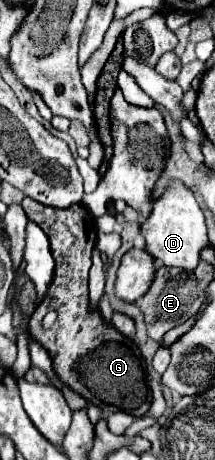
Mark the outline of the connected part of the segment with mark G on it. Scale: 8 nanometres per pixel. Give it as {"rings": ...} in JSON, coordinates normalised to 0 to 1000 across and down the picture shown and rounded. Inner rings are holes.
{"rings":[[[107,430],[98,448],[126,474],[181,487],[219,509],[237,552],[256,561],[247,617],[228,617],[228,635],[209,639],[200,674],[172,670],[135,696],[153,739],[228,765],[265,822],[377,857],[414,878],[442,878],[507,900],[553,891],[628,896],[684,874],[693,861],[637,748],[600,730],[572,730],[516,700],[488,700],[451,670],[414,665],[405,604],[423,583],[423,543],[451,526],[451,487],[433,465],[386,443],[340,443],[274,457],[200,448],[153,430]],[[237,672],[265,674],[274,689],[237,715],[200,717],[191,696]]]}

